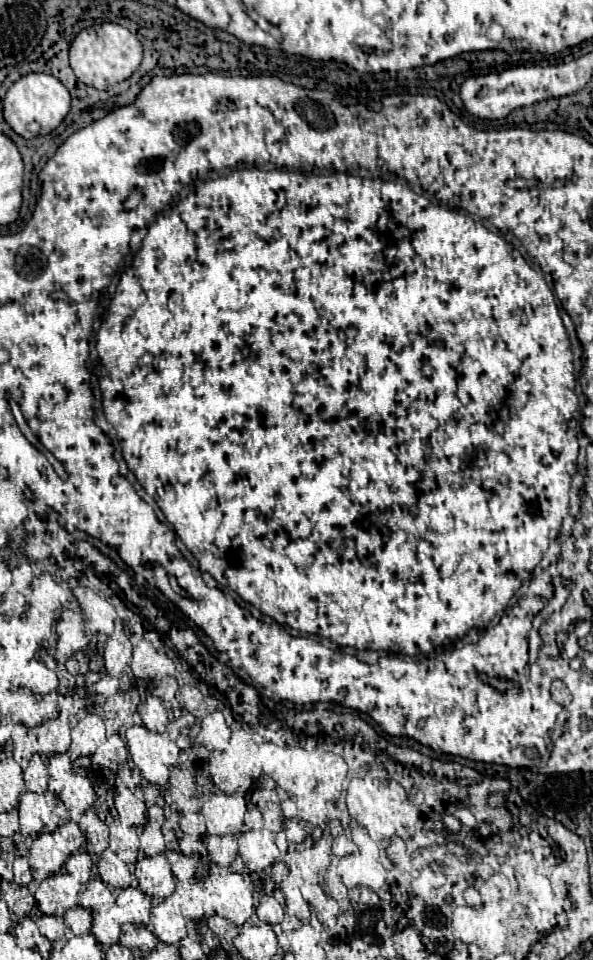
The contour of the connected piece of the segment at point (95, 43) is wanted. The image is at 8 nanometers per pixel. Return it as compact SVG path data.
M94 24L84 28L70 44L70 68L86 86L106 90L108 86L132 76L142 60L142 46L138 38L118 24Z

